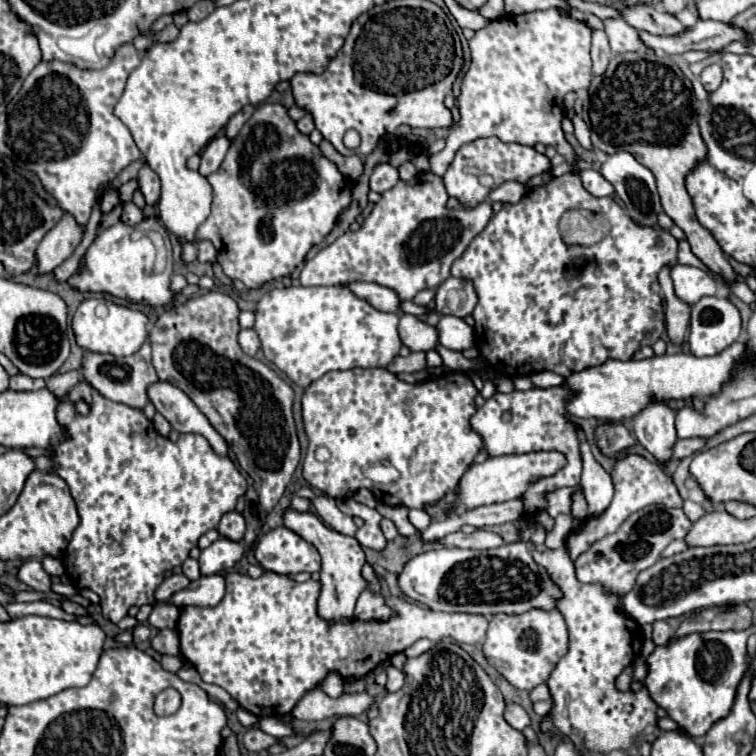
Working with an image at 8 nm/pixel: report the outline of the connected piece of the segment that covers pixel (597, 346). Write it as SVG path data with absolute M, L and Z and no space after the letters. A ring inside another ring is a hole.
M568 172L560 178L552 178L546 186L540 188L532 188L528 190L520 202L516 204L504 204L502 210L498 214L492 216L492 220L488 222L488 226L470 242L470 246L466 248L466 252L452 264L452 276L470 280L474 284L474 290L478 294L478 304L472 312L474 316L474 338L476 338L476 348L480 352L482 362L492 368L496 374L506 376L506 378L516 378L516 376L530 376L536 372L556 372L560 376L570 376L570 372L580 372L582 368L590 368L590 364L602 364L602 360L630 360L634 356L634 352L638 352L644 344L652 346L664 332L664 304L660 298L660 284L658 284L658 272L664 264L674 264L676 262L676 252L678 252L678 240L662 228L642 228L640 224L634 224L634 220L630 220L630 216L626 214L626 210L614 200L614 198L596 198L590 196L586 192L586 188L582 186L582 180L576 172ZM574 208L584 208L590 212L600 212L604 216L608 216L612 228L610 234L588 248L580 248L580 246L568 246L562 242L560 232L558 232L558 220L566 210L574 210Z

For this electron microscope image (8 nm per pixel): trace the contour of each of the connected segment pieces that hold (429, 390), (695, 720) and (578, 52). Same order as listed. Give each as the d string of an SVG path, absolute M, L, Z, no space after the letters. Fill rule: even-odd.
M352 368L346 372L328 372L312 382L302 396L302 418L308 436L308 452L302 474L312 488L336 500L350 498L356 490L368 488L382 504L404 504L408 508L422 508L424 504L432 504L448 490L456 490L458 480L470 468L474 456L482 450L480 436L470 428L470 416L476 412L476 394L478 390L466 372L448 372L418 384L402 382L386 368ZM318 446L326 446L330 450L332 458L328 462L314 460L314 450ZM368 462L392 464L400 472L400 478L386 486L372 484L362 476L362 466Z
M752 630L694 632L682 636L682 640L672 638L666 646L656 646L656 650L646 658L646 688L650 698L692 738L702 738L714 722L730 712L736 686L750 666L750 656L746 652L746 640L750 634Z
M558 8L508 16L502 20L494 20L488 26L476 30L474 38L468 42L470 46L470 68L462 78L460 96L458 96L458 110L462 114L460 122L452 128L446 138L446 146L442 152L430 156L430 172L442 176L454 158L454 152L468 142L496 136L502 142L522 144L522 146L554 146L560 156L564 156L566 164L574 166L580 158L576 150L568 144L562 132L562 118L564 118L564 96L570 90L588 88L592 74L592 60L590 60L590 38L592 30L570 14L562 14ZM498 24L500 32L490 32L490 26Z

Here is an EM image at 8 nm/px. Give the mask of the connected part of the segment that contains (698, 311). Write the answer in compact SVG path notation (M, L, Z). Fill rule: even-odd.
M706 296L692 306L688 346L694 356L714 356L738 338L740 314L730 300Z

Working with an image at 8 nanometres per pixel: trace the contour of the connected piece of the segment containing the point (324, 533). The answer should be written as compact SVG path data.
M286 510L284 526L290 528L292 532L296 532L298 536L302 536L306 542L314 544L322 556L322 570L320 570L322 590L320 590L320 598L318 598L318 616L322 616L322 620L326 620L330 624L336 624L338 620L352 620L354 604L356 604L358 596L362 594L362 590L366 588L366 580L362 578L362 566L366 564L366 558L364 558L364 550L358 544L358 540L328 528L312 512L300 514L300 512Z

